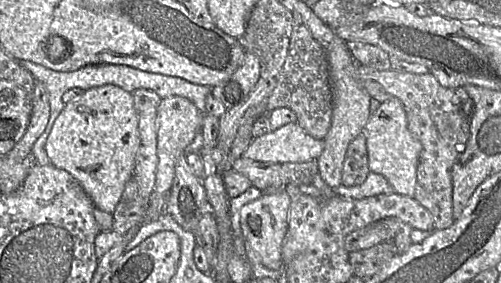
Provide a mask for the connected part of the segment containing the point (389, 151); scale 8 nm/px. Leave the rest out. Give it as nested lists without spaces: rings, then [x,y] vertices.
[[[397,98],[382,102],[370,116],[364,133],[367,138],[370,171],[383,175],[396,193],[413,197],[422,145],[408,128],[407,116],[402,102]]]

